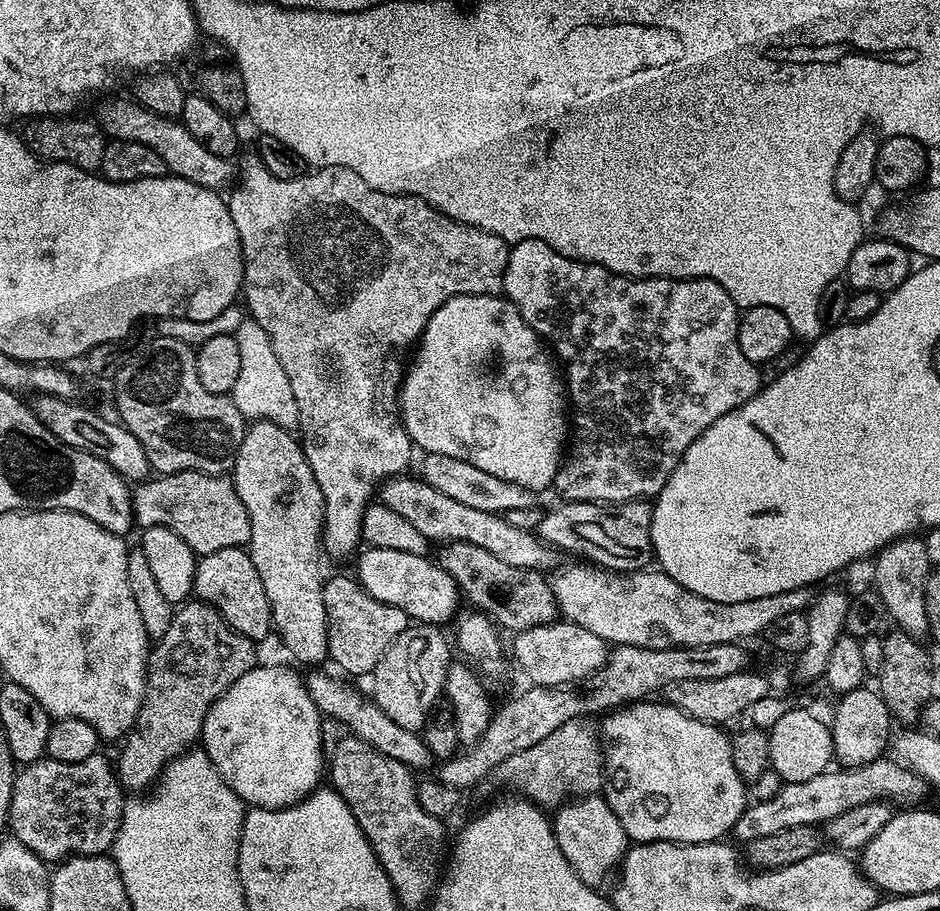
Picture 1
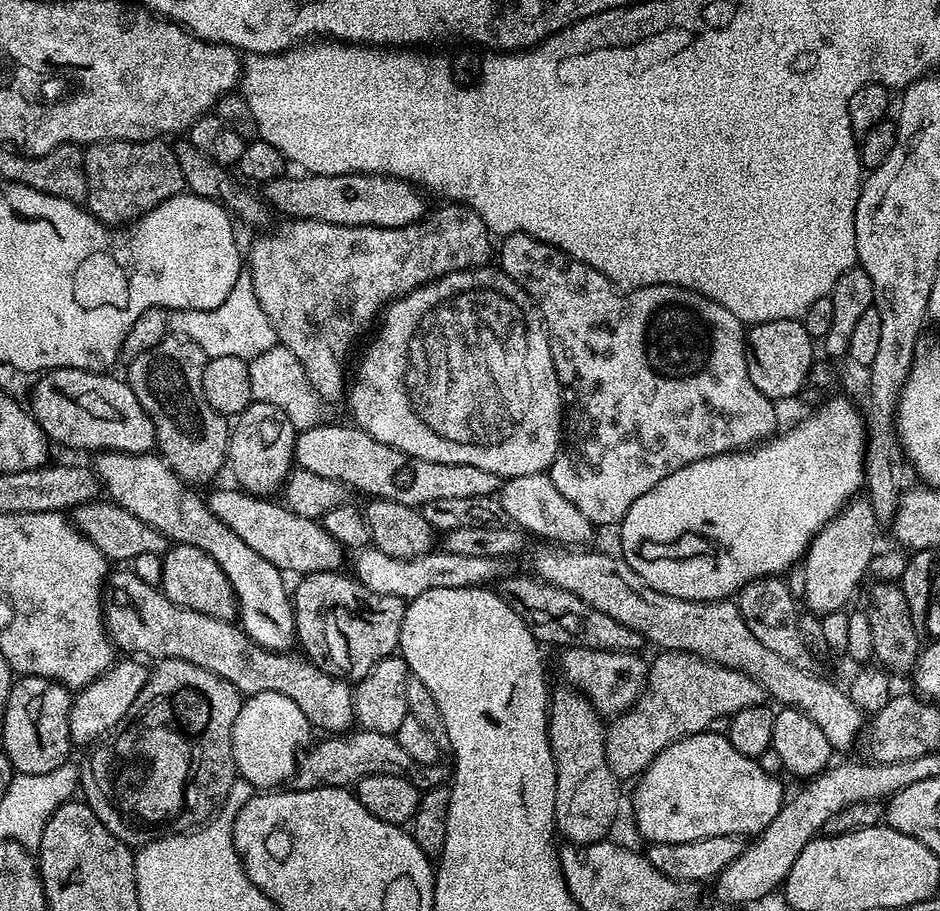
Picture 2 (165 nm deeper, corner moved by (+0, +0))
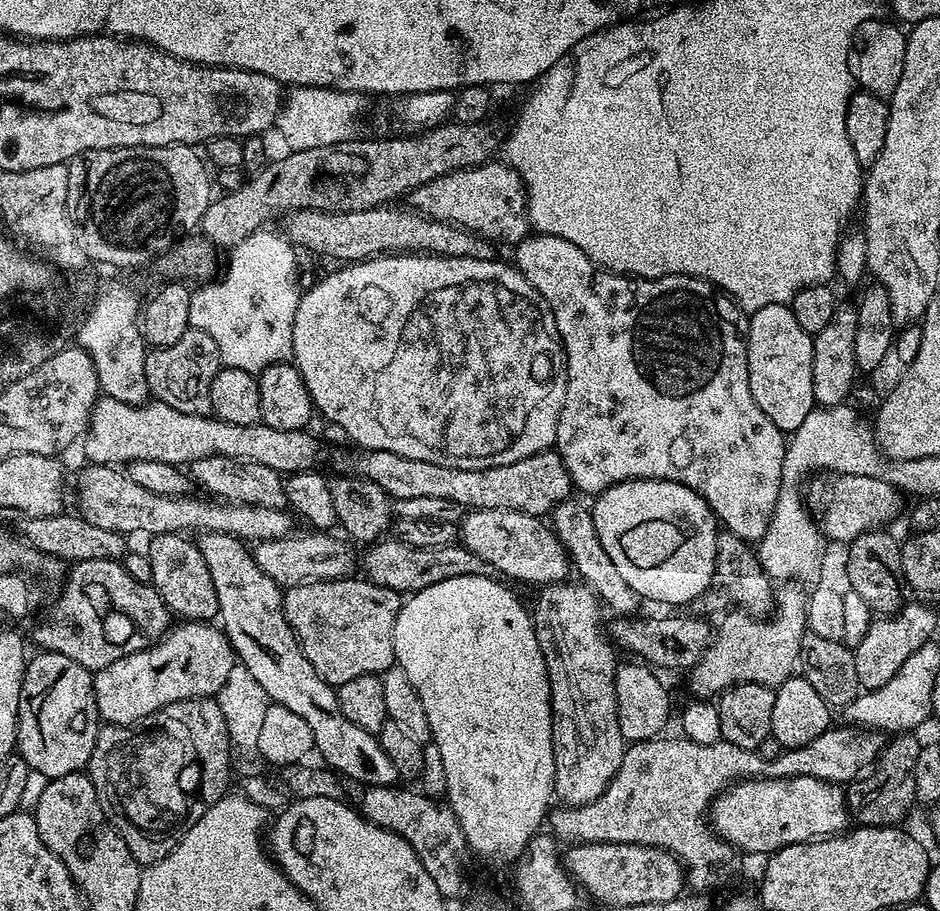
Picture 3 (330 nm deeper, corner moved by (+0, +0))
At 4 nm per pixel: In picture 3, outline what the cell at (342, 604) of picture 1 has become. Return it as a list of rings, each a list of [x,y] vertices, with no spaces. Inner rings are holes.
[[[367,578],[342,580],[313,580],[287,588],[284,593],[284,613],[292,624],[292,632],[304,650],[314,670],[327,684],[339,686],[350,678],[375,676],[396,664],[394,654],[394,622],[400,613],[401,593],[382,585],[373,584]]]

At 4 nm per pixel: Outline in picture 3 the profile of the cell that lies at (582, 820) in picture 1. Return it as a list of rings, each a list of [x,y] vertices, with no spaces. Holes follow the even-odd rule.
[[[561,582],[539,589],[540,597],[536,608],[531,609],[532,626],[536,630],[538,646],[544,655],[548,667],[548,681],[552,691],[552,745],[554,746],[554,786],[555,799],[561,805],[577,808],[594,802],[606,786],[618,774],[626,741],[616,709],[616,670],[618,667],[617,649],[608,634],[605,625],[600,624],[602,605],[596,599],[592,589],[583,582]]]

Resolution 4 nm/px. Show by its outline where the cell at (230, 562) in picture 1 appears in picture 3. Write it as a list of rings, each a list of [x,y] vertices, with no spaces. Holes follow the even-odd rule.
[[[181,533],[153,535],[148,541],[146,555],[150,562],[151,585],[162,598],[169,612],[188,622],[212,622],[220,615],[218,590],[214,590],[214,578],[202,558],[202,550],[195,539]]]

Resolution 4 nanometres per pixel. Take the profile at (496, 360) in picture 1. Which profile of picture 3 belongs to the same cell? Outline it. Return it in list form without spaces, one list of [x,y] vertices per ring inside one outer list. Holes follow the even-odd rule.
[[[385,254],[374,256],[371,260],[362,260],[349,263],[341,272],[332,272],[324,276],[313,288],[304,288],[300,301],[297,304],[297,312],[294,314],[293,324],[293,354],[291,359],[294,367],[300,373],[301,378],[306,382],[306,390],[310,394],[315,411],[320,412],[332,424],[337,424],[350,439],[353,440],[357,449],[363,450],[386,450],[390,454],[402,454],[402,458],[418,458],[422,462],[434,462],[438,466],[450,466],[458,470],[470,470],[471,468],[489,468],[490,466],[506,466],[518,462],[527,456],[533,456],[539,452],[547,452],[556,443],[556,427],[560,421],[560,411],[566,398],[566,386],[568,385],[568,366],[564,359],[564,349],[553,329],[546,323],[551,321],[552,311],[548,309],[547,302],[538,294],[530,282],[515,267],[500,264],[499,259],[479,260],[478,258],[466,258],[465,256],[433,256],[431,254]]]

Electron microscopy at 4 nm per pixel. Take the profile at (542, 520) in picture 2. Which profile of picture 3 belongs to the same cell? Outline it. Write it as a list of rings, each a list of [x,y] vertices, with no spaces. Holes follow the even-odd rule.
[[[569,498],[563,504],[557,505],[550,513],[550,527],[555,532],[557,538],[564,544],[571,563],[581,581],[592,589],[596,599],[600,601],[605,609],[608,608],[616,616],[632,616],[642,605],[641,597],[637,596],[634,590],[630,590],[630,585],[618,574],[614,562],[610,562],[610,554],[602,550],[602,542],[598,542],[598,530],[594,530],[591,511],[587,507],[575,504],[575,499]]]

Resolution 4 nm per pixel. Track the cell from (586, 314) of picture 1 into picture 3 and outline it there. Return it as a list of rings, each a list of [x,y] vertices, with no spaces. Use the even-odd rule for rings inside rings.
[[[529,234],[515,245],[516,261],[514,267],[542,294],[542,298],[552,311],[551,323],[555,335],[563,349],[564,359],[568,366],[568,385],[566,398],[560,411],[560,421],[556,427],[556,443],[554,451],[562,458],[566,470],[572,479],[573,489],[581,488],[584,492],[599,494],[610,486],[621,484],[627,480],[673,480],[679,484],[693,488],[712,508],[717,521],[727,531],[734,533],[740,540],[758,542],[766,534],[770,526],[770,518],[774,514],[774,506],[778,502],[778,494],[782,486],[782,462],[786,436],[762,414],[758,402],[754,402],[754,394],[750,394],[750,378],[748,377],[748,337],[746,335],[746,316],[731,296],[700,280],[697,276],[663,276],[653,280],[641,280],[635,276],[619,276],[617,272],[609,272],[592,263],[574,242],[566,242],[561,236],[545,236]]]

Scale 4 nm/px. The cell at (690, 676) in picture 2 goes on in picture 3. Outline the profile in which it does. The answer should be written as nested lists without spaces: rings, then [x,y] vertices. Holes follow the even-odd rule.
[[[788,582],[784,588],[775,593],[774,604],[780,608],[780,620],[773,618],[757,618],[749,616],[743,610],[732,610],[723,617],[720,628],[715,629],[712,641],[708,644],[708,649],[702,654],[702,658],[687,673],[688,684],[692,687],[692,696],[696,698],[716,698],[721,692],[728,691],[735,684],[761,684],[767,688],[779,688],[782,682],[786,682],[797,671],[801,663],[800,647],[802,638],[808,631],[808,619],[806,618],[806,606],[808,598],[805,589],[795,583]]]

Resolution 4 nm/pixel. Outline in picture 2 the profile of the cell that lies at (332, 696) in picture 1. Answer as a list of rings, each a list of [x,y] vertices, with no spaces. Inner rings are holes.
[[[131,570],[115,572],[113,571],[110,576],[112,597],[107,597],[106,600],[104,622],[108,629],[108,638],[117,649],[125,648],[128,651],[125,653],[139,654],[141,657],[156,656],[155,658],[160,660],[185,660],[194,666],[202,666],[226,678],[226,682],[233,684],[245,697],[257,696],[263,692],[282,694],[299,706],[313,729],[320,731],[321,728],[324,734],[344,734],[353,727],[351,724],[354,724],[354,692],[347,679],[324,672],[303,655],[292,656],[291,651],[271,652],[269,648],[258,646],[244,633],[239,623],[219,620],[189,608],[178,607],[174,602],[170,602],[170,598],[164,596],[157,585],[142,582],[142,578],[138,578]]]

